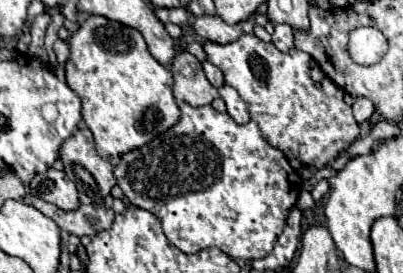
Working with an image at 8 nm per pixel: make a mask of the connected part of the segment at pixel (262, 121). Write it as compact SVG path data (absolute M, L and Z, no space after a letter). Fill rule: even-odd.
M243 34L239 40L231 44L213 44L205 42L207 60L221 68L225 76L225 84L233 86L239 96L249 104L251 120L259 126L261 136L277 150L281 150L289 160L297 158L307 168L325 168L329 166L341 152L345 152L351 142L359 136L359 124L353 118L351 106L343 102L343 90L335 82L327 82L327 92L317 88L311 78L311 56L297 48L289 50L287 54L279 52L273 42L261 42L255 34Z

